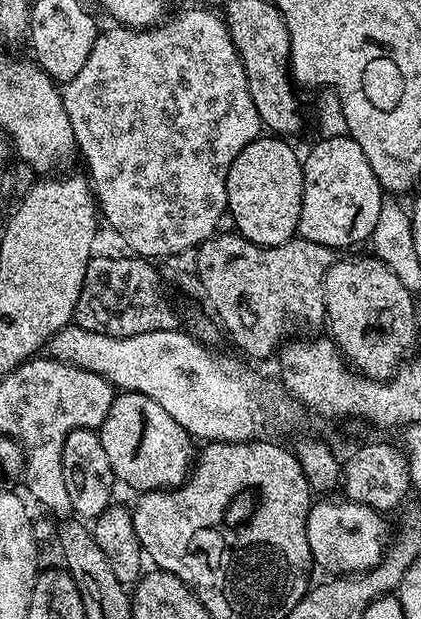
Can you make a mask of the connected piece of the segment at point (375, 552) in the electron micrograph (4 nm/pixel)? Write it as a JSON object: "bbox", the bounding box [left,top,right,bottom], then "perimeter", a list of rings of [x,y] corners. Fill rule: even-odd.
{"bbox":[306,500,384,575],"perimeter":[[[343,500],[315,502],[306,518],[311,560],[317,568],[322,567],[330,575],[354,574],[374,568],[384,554],[383,516],[363,503]]]}

